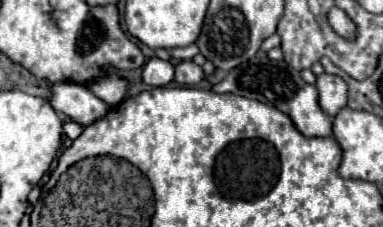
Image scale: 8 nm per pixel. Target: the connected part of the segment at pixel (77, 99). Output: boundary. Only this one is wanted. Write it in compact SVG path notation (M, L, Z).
M58 83L54 85L54 93L52 93L52 105L54 109L66 113L68 117L72 117L74 121L78 121L80 125L88 127L94 121L102 119L108 111L108 105L98 99L96 95L92 95L88 89L68 89L64 85L72 85L72 83Z

